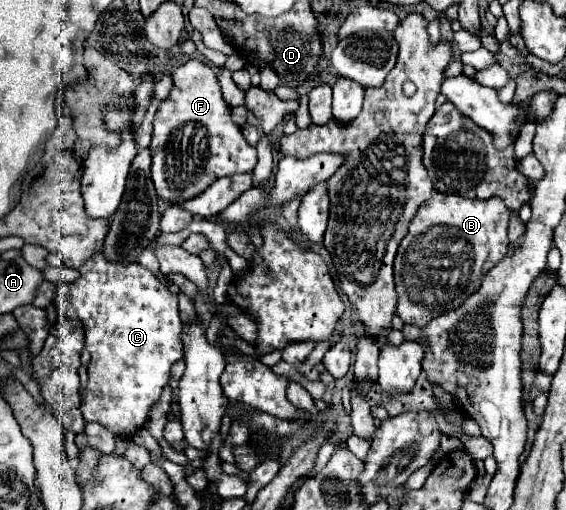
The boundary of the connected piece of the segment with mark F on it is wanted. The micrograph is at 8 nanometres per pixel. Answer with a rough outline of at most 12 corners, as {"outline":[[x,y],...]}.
{"outline":[[211,66],[175,68],[151,138],[151,180],[183,204],[257,150]]}

